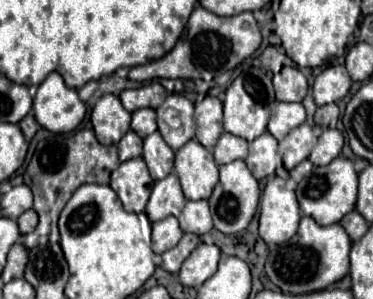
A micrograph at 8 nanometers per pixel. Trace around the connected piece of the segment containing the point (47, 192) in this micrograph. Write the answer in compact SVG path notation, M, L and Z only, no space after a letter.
M80 129L74 133L62 133L62 135L50 135L48 139L40 141L34 157L30 159L26 171L24 171L24 183L34 193L34 211L40 217L38 227L34 229L24 243L28 249L36 245L44 245L50 241L52 231L56 231L56 221L60 211L64 209L66 201L72 197L72 193L84 185L84 183L110 183L110 173L120 165L116 145L100 145L94 137L92 129Z

